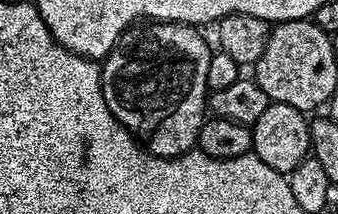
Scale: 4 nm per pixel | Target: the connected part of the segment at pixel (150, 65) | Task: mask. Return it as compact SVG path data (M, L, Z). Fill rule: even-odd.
M149 21L145 30L137 29L135 32L129 32L116 43L107 58L103 59L100 66L100 83L102 84L102 96L110 108L110 112L115 116L124 127L132 133L132 137L140 143L143 149L149 154L159 158L177 158L186 153L187 150L193 149L200 141L200 129L206 121L206 95L209 93L206 84L206 68L210 68L210 60L214 53L213 47L208 47L208 42L203 38L201 31L195 26L184 26L181 22L153 22Z

